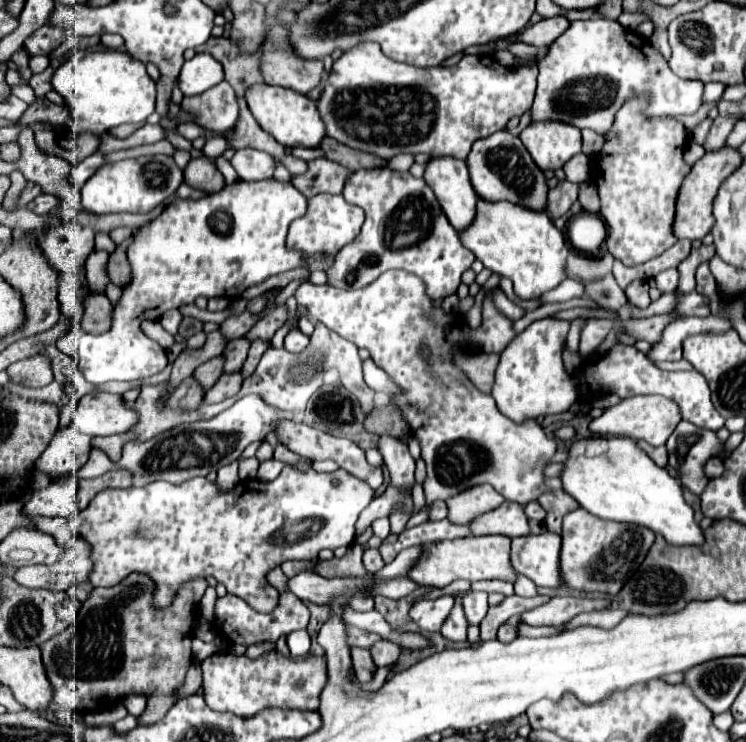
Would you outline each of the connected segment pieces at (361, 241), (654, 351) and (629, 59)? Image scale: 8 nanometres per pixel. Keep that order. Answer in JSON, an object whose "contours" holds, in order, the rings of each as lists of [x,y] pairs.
{"contours":[[[[390,168],[358,170],[346,180],[342,194],[346,202],[364,208],[366,222],[358,238],[336,254],[334,266],[326,272],[330,286],[342,290],[364,288],[382,272],[400,268],[426,284],[430,300],[442,300],[458,290],[462,272],[470,268],[476,256],[464,248],[424,178]]],[[[712,314],[706,316],[706,318],[674,320],[670,326],[664,328],[660,342],[656,342],[646,356],[652,362],[680,360],[682,358],[682,338],[686,338],[686,334],[706,332],[708,328],[710,330],[728,330],[730,328],[730,322],[726,322],[726,318],[714,318]]],[[[590,18],[590,20],[570,22],[568,30],[560,34],[556,42],[550,46],[550,54],[546,54],[538,62],[538,68],[540,74],[538,74],[536,98],[532,104],[532,120],[562,120],[578,126],[580,130],[590,128],[598,134],[604,134],[612,126],[614,114],[620,110],[622,102],[634,94],[644,94],[644,92],[650,94],[652,102],[646,114],[654,114],[654,116],[694,114],[702,106],[702,94],[704,94],[702,82],[678,78],[670,70],[662,54],[650,46],[648,38],[630,32],[612,20]]]]}

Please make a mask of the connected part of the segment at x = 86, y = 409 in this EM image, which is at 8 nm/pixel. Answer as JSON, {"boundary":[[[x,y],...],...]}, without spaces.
{"boundary":[[[86,394],[76,410],[76,426],[88,436],[112,436],[126,432],[136,414],[118,394]]]}

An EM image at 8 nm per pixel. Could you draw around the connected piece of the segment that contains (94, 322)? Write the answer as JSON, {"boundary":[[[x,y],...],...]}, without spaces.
{"boundary":[[[92,292],[84,298],[82,328],[92,334],[102,334],[110,328],[110,300],[104,292]]]}

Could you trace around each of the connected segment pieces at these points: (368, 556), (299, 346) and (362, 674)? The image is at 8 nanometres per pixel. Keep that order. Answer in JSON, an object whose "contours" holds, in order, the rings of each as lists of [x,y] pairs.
{"contours":[[[[366,548],[362,560],[364,560],[364,566],[366,566],[366,570],[368,570],[370,574],[378,572],[378,570],[384,566],[384,560],[382,560],[378,548]]],[[[300,330],[290,332],[290,334],[284,338],[284,348],[286,348],[288,352],[294,352],[294,354],[302,352],[308,344],[310,344],[310,338],[308,338],[306,334],[302,334]]],[[[352,648],[352,664],[358,682],[370,682],[376,674],[376,664],[366,648]]]]}

